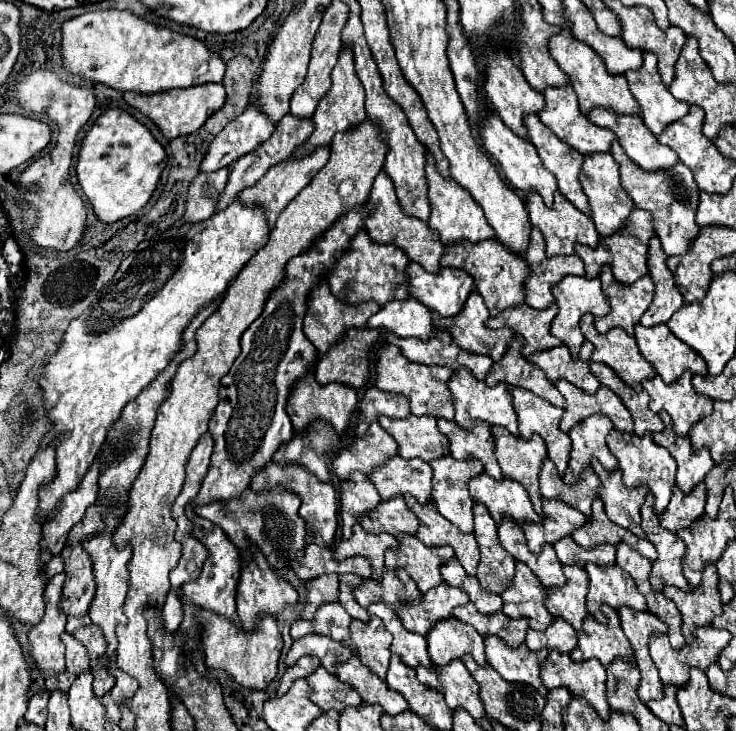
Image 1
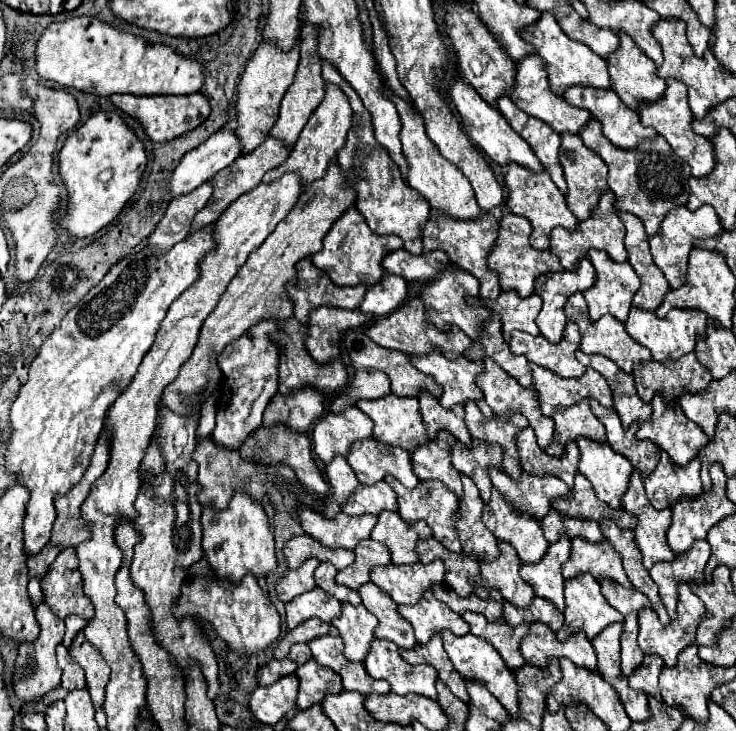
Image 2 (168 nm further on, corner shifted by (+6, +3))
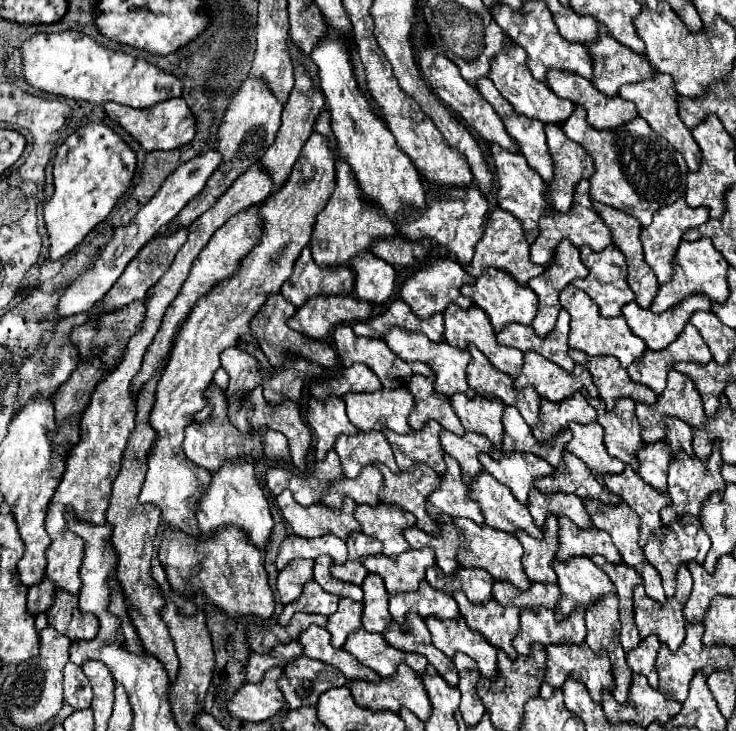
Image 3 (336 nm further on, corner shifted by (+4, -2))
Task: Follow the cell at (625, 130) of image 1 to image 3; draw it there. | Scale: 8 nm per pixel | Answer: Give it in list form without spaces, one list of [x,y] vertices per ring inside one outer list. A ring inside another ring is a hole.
[[[549,71],[547,73],[549,87],[555,95],[581,105],[587,111],[587,121],[591,127],[599,131],[611,131],[619,125],[633,121],[639,113],[635,111],[635,103],[625,101],[621,97],[607,97],[595,89],[595,85],[579,75]]]

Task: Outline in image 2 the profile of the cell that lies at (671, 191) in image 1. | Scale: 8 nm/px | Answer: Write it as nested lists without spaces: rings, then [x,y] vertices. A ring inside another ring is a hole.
[[[591,118],[581,130],[579,138],[585,142],[587,148],[591,148],[595,154],[601,156],[601,160],[609,168],[607,186],[615,194],[615,206],[617,210],[625,210],[635,214],[643,220],[647,234],[655,234],[659,230],[661,218],[671,210],[671,206],[685,204],[689,198],[689,176],[691,168],[685,160],[681,160],[673,148],[667,144],[667,140],[661,134],[655,134],[655,138],[645,138],[639,142],[637,148],[623,150],[613,146],[603,134],[601,124]]]

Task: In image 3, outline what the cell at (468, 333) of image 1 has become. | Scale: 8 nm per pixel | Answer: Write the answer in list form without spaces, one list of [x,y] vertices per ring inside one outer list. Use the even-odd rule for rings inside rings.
[[[437,259],[437,261],[429,263],[429,265],[425,265],[423,269],[415,271],[405,281],[399,295],[401,295],[403,301],[409,303],[409,307],[415,311],[415,315],[419,315],[421,319],[429,319],[435,313],[443,313],[451,303],[455,303],[455,305],[459,305],[463,309],[469,309],[473,303],[471,303],[469,297],[463,297],[459,293],[459,289],[463,285],[471,285],[471,283],[475,283],[475,279],[467,271],[463,271],[463,267],[457,261],[453,261],[453,259]]]

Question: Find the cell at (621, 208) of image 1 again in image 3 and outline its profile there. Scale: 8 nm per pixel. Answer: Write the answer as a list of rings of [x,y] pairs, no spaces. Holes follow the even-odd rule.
[[[545,125],[545,133],[555,161],[555,179],[549,183],[547,195],[551,195],[549,201],[557,211],[567,213],[571,211],[577,183],[581,179],[589,179],[595,173],[595,165],[587,151],[579,143],[571,141],[559,125]]]

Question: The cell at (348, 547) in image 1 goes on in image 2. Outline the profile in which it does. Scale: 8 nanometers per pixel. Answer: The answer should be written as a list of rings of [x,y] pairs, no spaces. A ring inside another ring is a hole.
[[[301,508],[299,522],[309,536],[317,538],[325,546],[353,550],[359,540],[371,536],[373,526],[377,524],[377,516],[373,514],[347,516],[339,512],[337,518],[325,518],[315,510]]]

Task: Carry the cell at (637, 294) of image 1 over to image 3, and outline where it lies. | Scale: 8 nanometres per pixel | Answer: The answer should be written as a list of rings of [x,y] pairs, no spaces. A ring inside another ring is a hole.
[[[581,247],[581,261],[589,269],[589,275],[585,279],[577,279],[573,285],[583,289],[599,307],[601,317],[619,317],[621,309],[635,299],[635,293],[631,291],[627,283],[627,265],[625,265],[625,255],[617,247],[607,247],[601,253],[595,253],[589,247]]]

